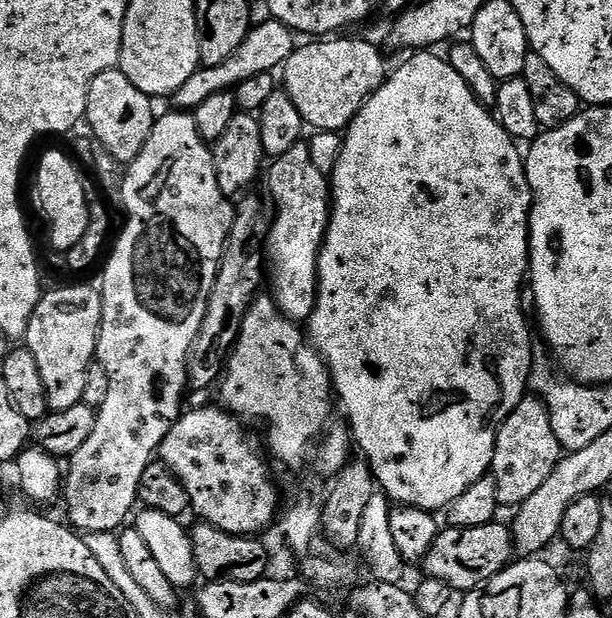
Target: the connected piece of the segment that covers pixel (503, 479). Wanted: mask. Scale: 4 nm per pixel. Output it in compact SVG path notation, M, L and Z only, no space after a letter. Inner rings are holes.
M526 398L506 418L494 446L490 475L494 478L500 504L522 505L554 473L562 457L554 426L550 424L546 406L538 398Z

